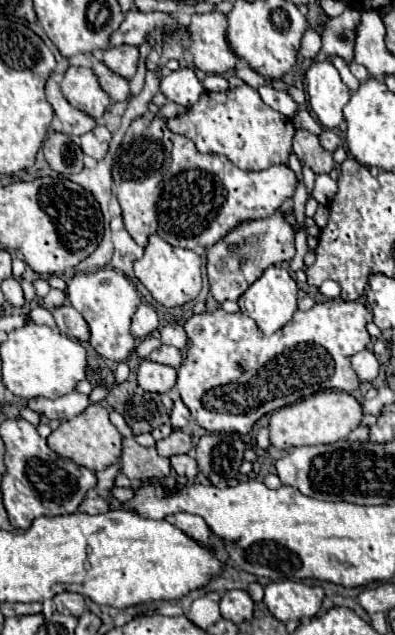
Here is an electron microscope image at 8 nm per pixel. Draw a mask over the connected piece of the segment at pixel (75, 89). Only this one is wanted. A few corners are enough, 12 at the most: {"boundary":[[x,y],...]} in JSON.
{"boundary":[[69,67],[61,91],[101,119],[111,105],[91,67]]}

